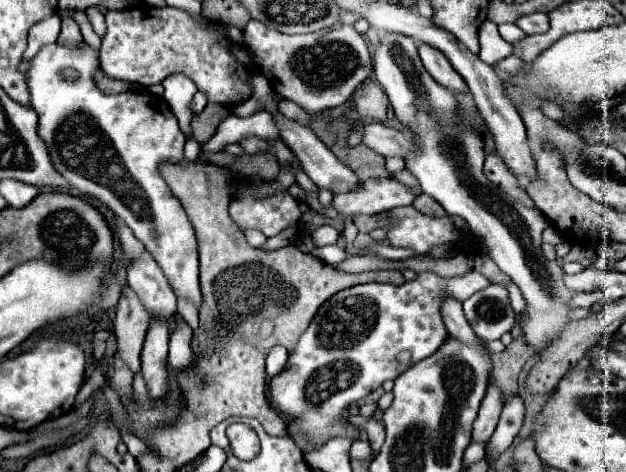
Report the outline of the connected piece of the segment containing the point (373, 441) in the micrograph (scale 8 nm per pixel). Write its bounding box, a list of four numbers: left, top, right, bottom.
[347,415,385,454]

